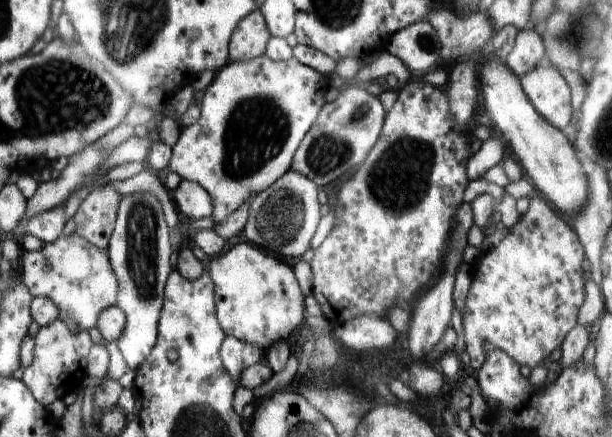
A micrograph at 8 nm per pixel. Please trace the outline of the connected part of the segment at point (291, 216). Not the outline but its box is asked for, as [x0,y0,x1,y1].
[242,172,318,260]

